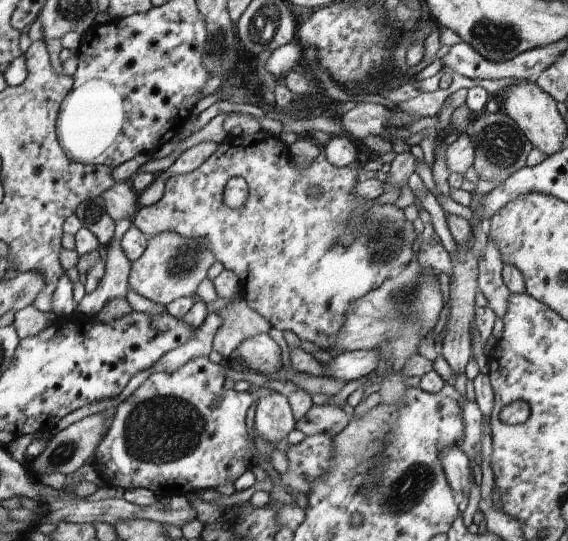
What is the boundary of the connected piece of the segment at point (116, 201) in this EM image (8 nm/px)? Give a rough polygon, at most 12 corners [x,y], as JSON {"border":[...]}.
{"border":[[129,181],[116,182],[101,197],[114,222],[131,219],[141,196]]}

